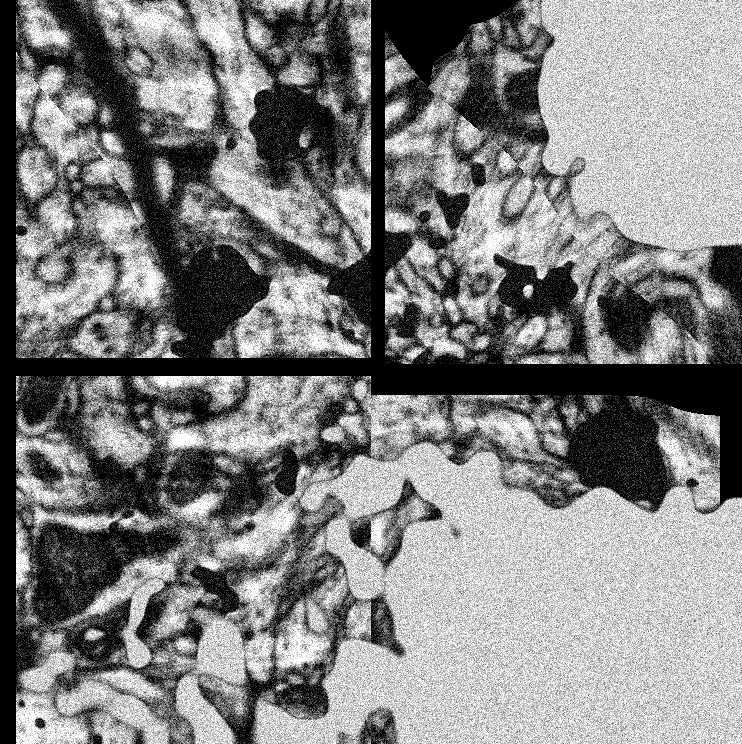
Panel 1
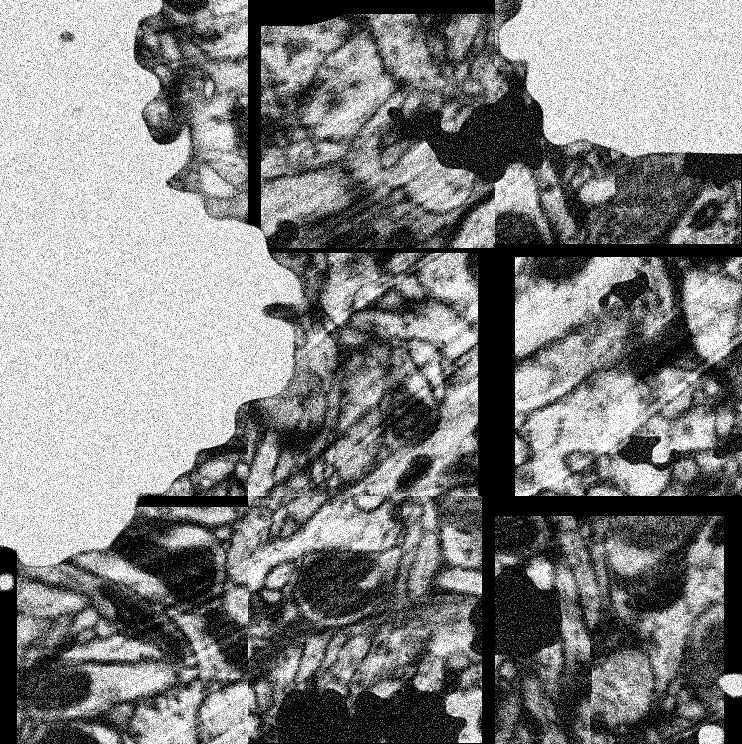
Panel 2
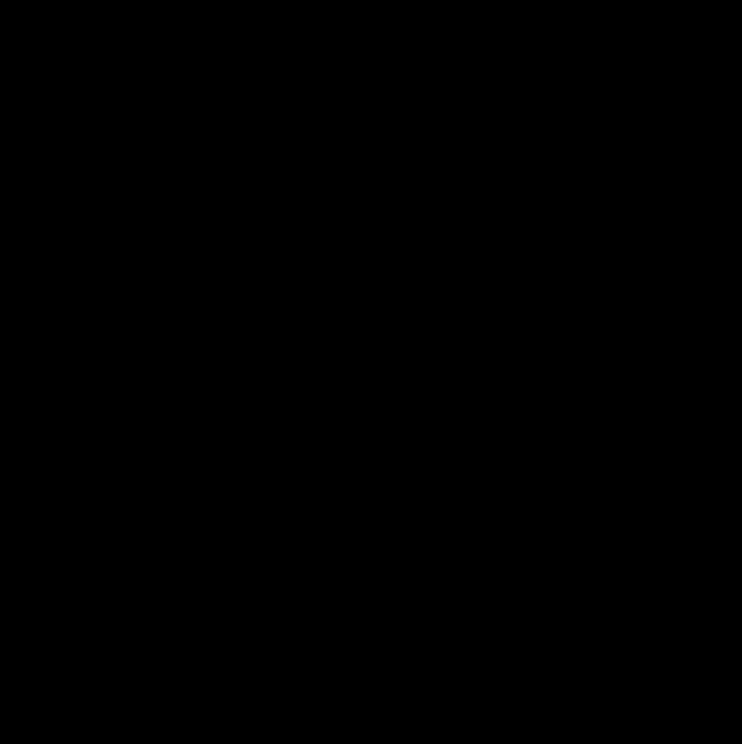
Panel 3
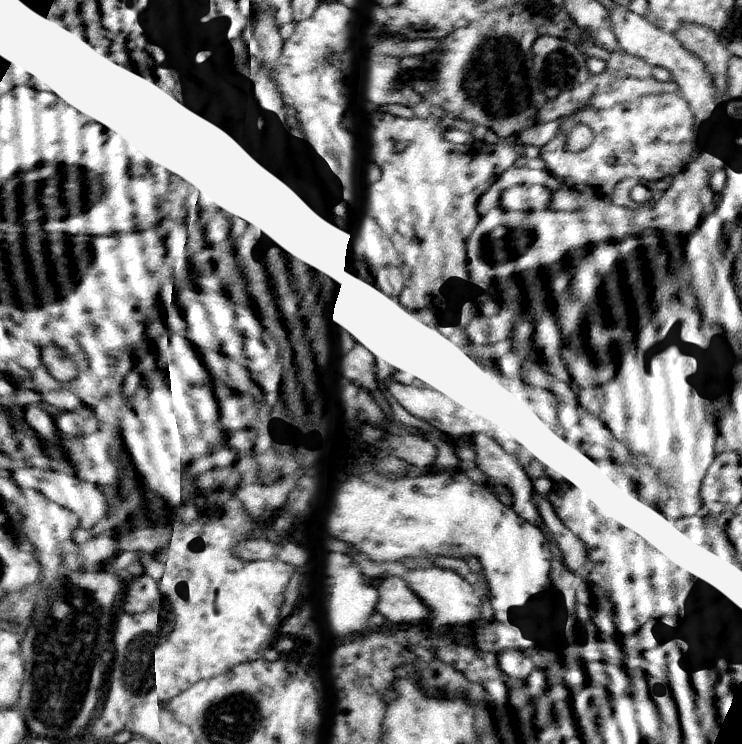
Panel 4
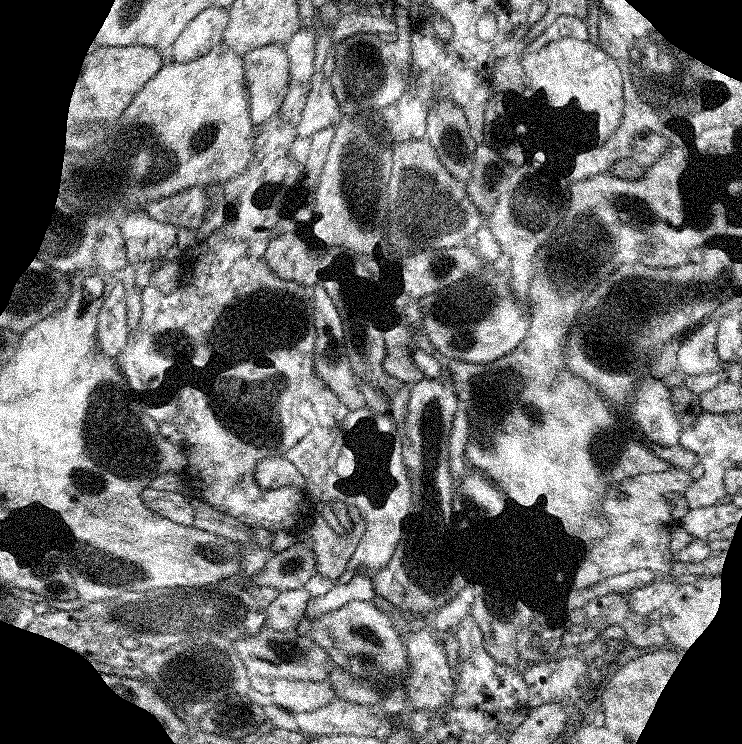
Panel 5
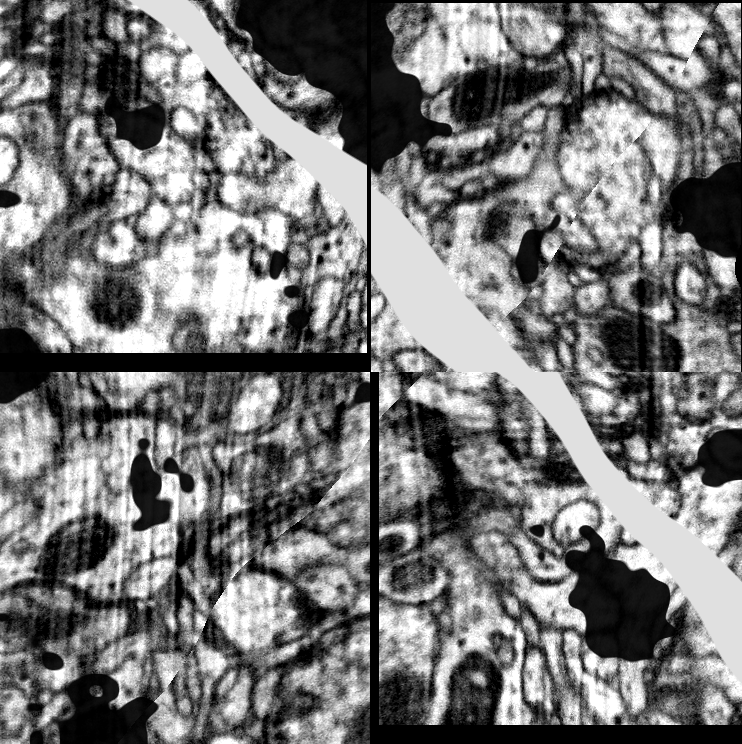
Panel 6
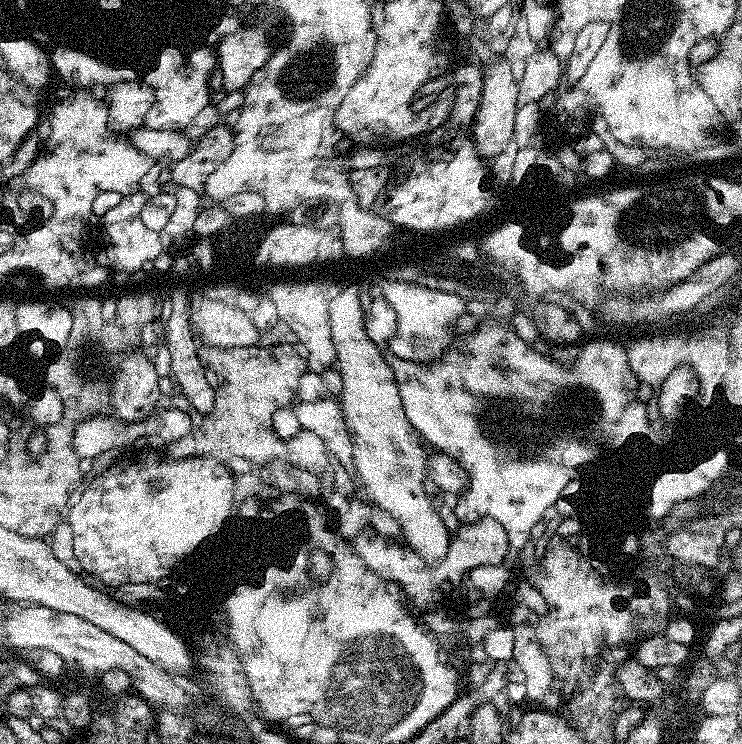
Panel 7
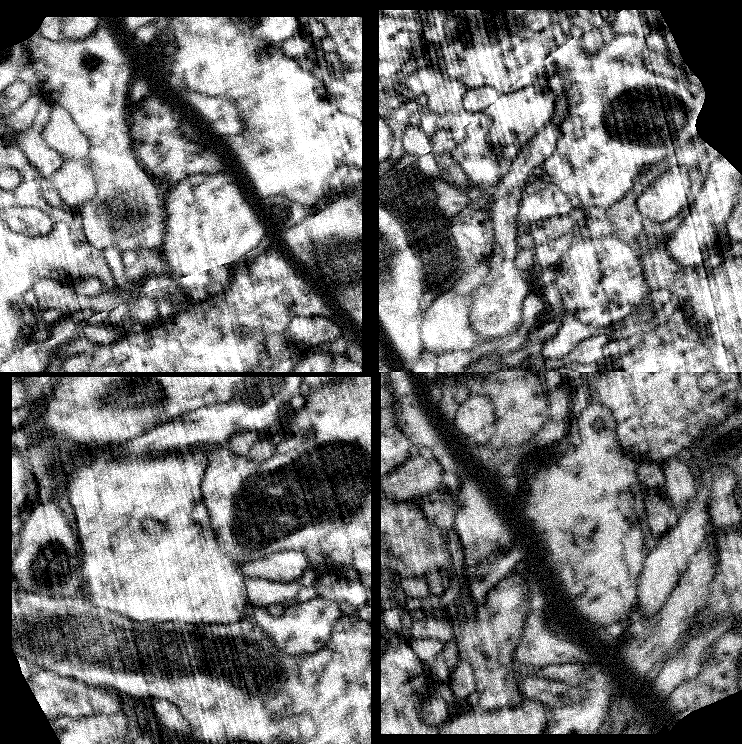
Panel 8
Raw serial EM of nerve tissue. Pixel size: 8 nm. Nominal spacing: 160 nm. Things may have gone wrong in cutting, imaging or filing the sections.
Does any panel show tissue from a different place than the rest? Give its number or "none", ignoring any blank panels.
5

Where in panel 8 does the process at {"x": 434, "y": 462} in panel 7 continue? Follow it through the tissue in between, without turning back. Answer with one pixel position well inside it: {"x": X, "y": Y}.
{"x": 416, "y": 478}

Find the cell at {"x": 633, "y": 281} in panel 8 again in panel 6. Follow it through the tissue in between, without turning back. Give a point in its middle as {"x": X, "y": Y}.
{"x": 590, "y": 298}

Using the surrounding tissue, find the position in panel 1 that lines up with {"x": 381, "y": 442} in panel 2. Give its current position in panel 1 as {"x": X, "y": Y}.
{"x": 77, "y": 428}

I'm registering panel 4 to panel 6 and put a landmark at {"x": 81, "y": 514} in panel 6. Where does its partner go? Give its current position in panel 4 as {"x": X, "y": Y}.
{"x": 181, "y": 625}

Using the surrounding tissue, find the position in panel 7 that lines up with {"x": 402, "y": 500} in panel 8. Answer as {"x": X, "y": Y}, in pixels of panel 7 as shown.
{"x": 477, "y": 497}

